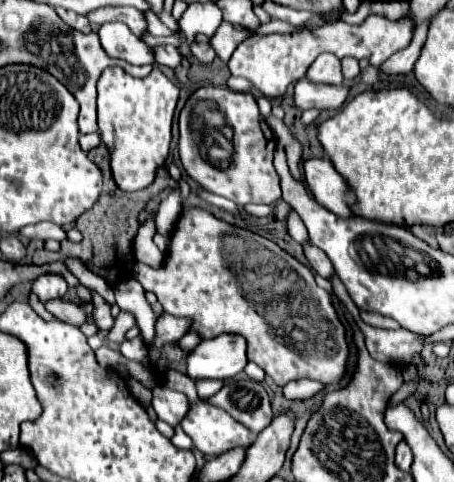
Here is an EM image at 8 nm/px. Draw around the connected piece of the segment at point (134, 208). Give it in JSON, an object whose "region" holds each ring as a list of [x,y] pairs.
{"region":[[[109,163],[102,168],[105,171],[103,173],[103,192],[98,197],[98,205],[94,205],[92,209],[88,209],[86,213],[82,213],[76,221],[76,229],[82,231],[84,239],[80,243],[70,243],[70,241],[64,241],[62,243],[62,251],[58,253],[60,259],[72,255],[72,257],[78,257],[84,261],[84,265],[88,265],[94,273],[104,273],[102,277],[110,283],[118,283],[124,277],[132,277],[132,265],[134,265],[134,253],[132,253],[132,239],[138,231],[138,213],[146,207],[148,199],[152,195],[156,195],[158,191],[166,189],[166,187],[176,187],[176,183],[170,179],[168,171],[164,167],[158,169],[158,175],[156,175],[156,181],[140,191],[140,193],[113,193],[117,189],[115,184]]]}

